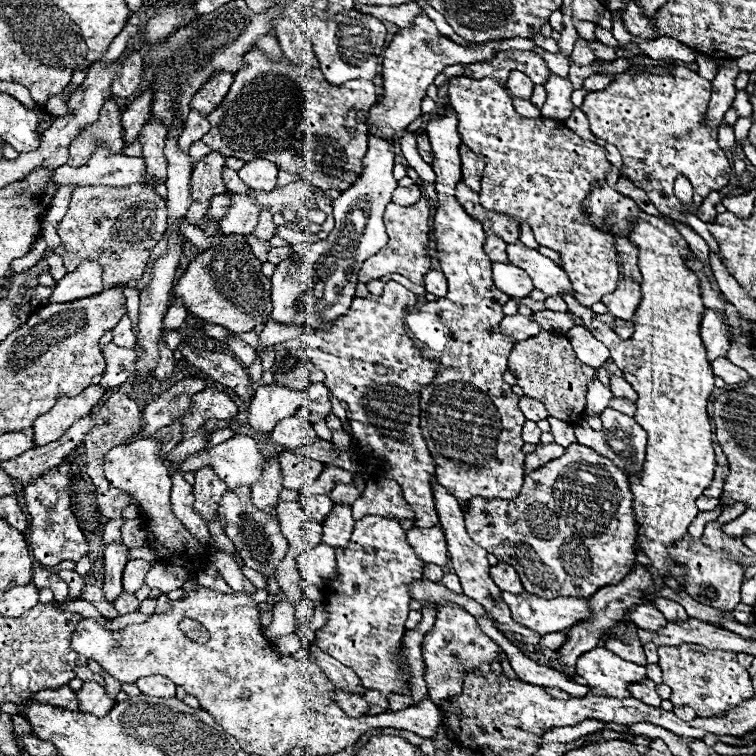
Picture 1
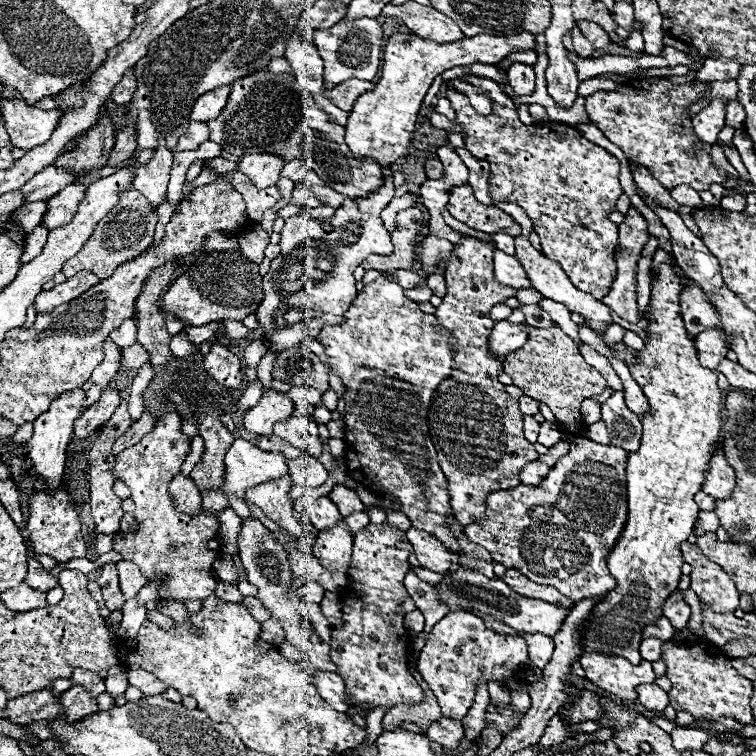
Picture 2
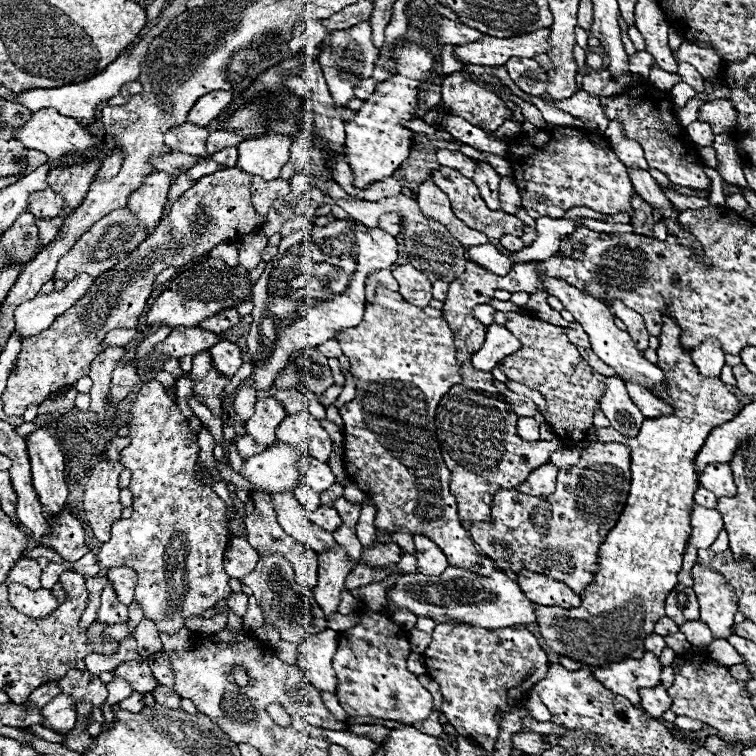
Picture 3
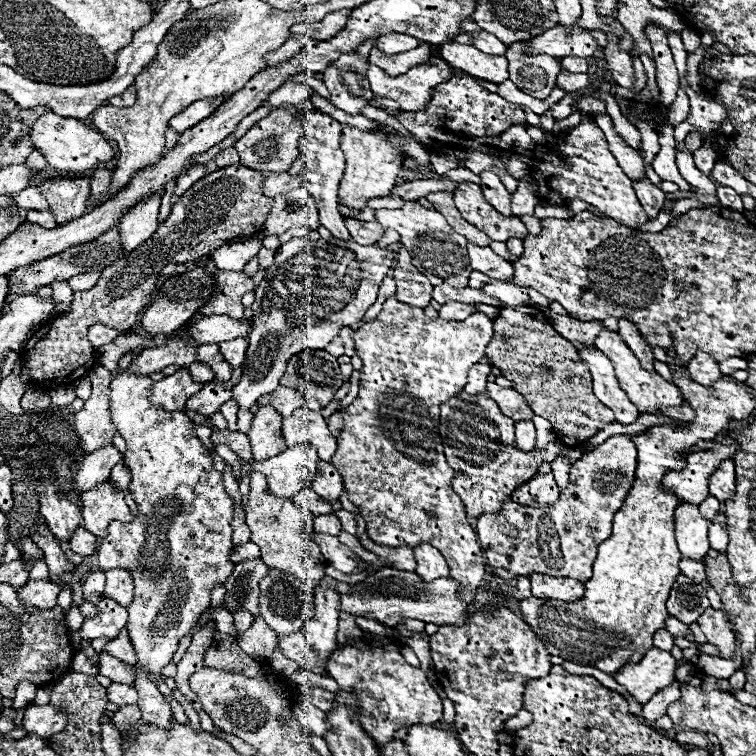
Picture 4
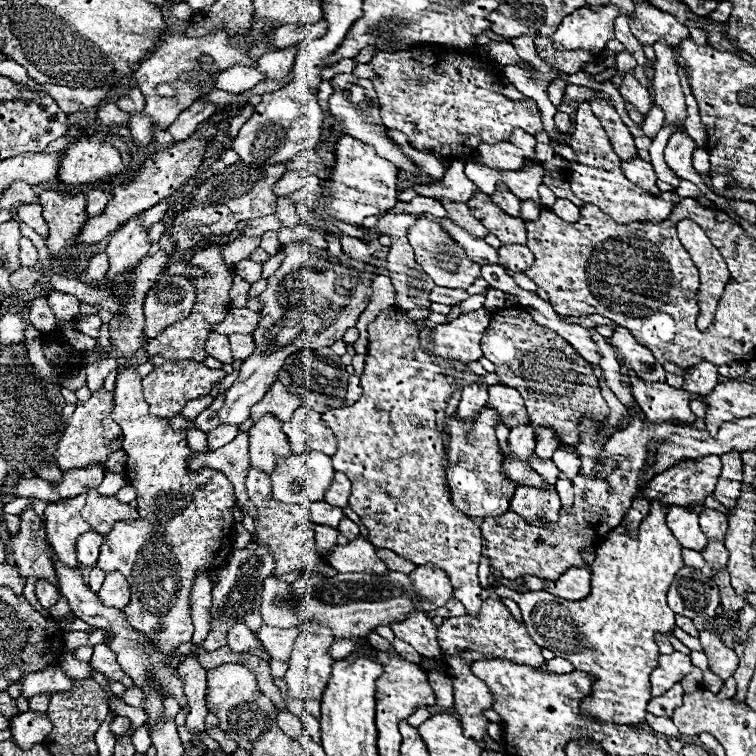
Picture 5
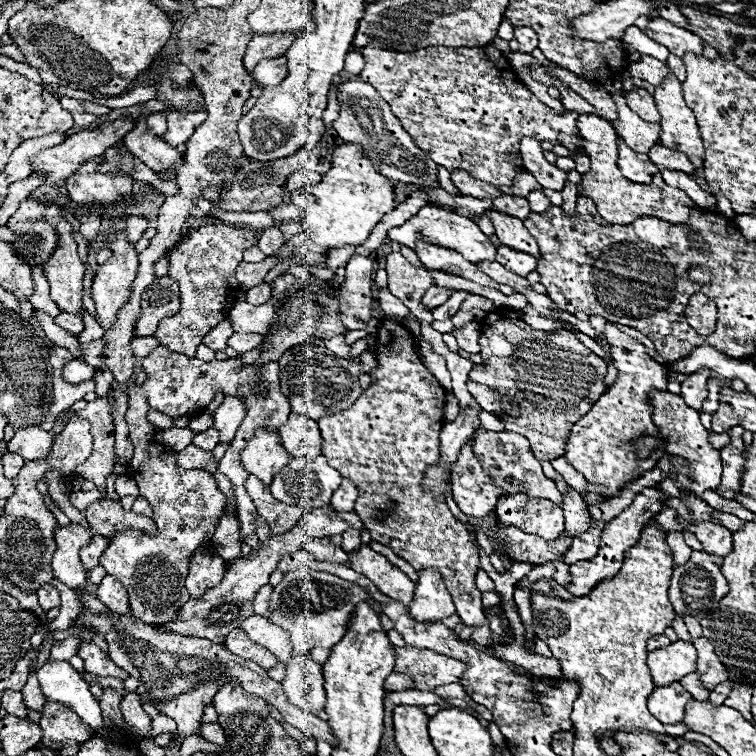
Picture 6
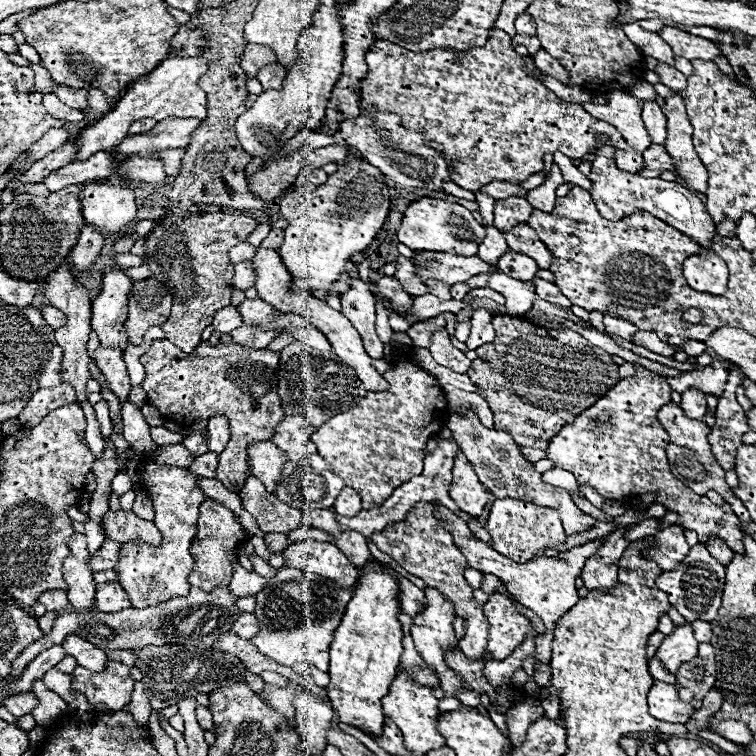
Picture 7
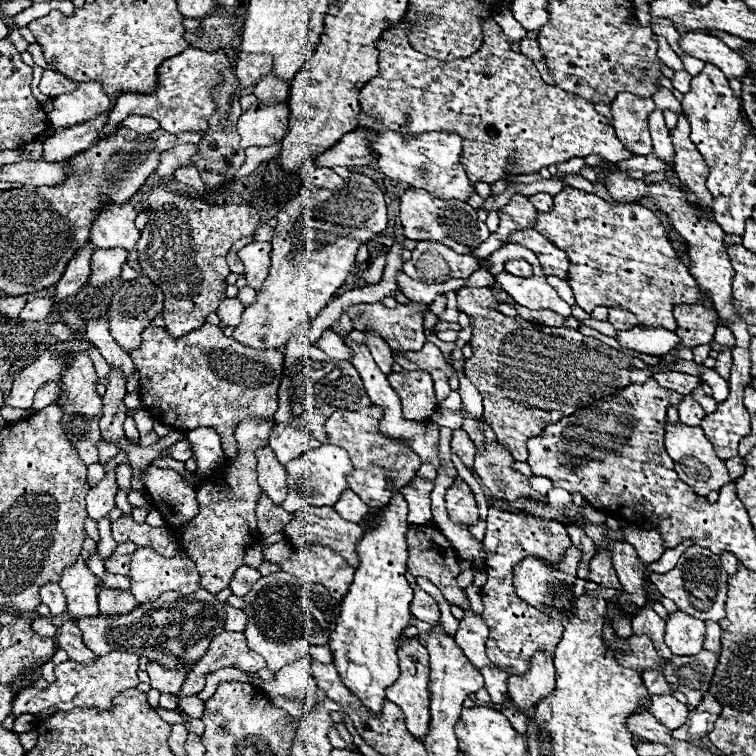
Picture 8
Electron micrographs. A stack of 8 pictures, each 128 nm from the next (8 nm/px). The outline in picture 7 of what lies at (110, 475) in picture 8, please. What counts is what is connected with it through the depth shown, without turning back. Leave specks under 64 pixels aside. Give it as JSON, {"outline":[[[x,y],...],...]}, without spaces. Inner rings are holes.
{"outline":[[[86,401],[80,404],[87,420],[85,438],[88,447],[96,458],[100,458],[104,451],[104,440],[102,439],[100,426],[96,420],[95,412],[92,405]]]}

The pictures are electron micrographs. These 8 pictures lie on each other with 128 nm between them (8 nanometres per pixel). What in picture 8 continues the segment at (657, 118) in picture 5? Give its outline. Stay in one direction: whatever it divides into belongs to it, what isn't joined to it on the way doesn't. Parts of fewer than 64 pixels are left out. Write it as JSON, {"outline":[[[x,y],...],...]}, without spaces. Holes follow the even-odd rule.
{"outline":[[[620,92],[612,102],[614,130],[620,142],[634,156],[646,156],[652,152],[652,140],[648,132],[648,116],[656,110],[650,98],[638,98],[628,92]]]}

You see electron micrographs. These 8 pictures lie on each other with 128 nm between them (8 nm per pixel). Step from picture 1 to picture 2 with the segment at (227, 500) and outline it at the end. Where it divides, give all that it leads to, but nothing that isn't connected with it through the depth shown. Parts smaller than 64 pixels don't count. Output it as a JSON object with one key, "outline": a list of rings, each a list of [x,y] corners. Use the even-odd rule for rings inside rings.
{"outline":[[[248,516],[242,520],[242,530],[238,536],[238,550],[240,550],[240,560],[246,570],[246,580],[254,586],[258,586],[256,598],[264,604],[266,610],[270,610],[272,618],[276,618],[284,632],[286,640],[294,644],[298,650],[306,652],[312,660],[312,664],[320,670],[330,670],[336,672],[336,666],[330,662],[330,624],[326,616],[320,610],[320,604],[304,602],[298,598],[296,590],[292,590],[292,580],[294,574],[288,566],[288,554],[286,550],[270,536],[270,530],[260,524],[260,520]]]}

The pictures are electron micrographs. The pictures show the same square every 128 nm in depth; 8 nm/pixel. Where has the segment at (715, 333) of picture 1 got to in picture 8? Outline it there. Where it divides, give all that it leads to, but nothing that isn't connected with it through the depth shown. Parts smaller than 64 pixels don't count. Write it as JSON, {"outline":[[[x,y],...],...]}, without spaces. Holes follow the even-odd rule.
{"outline":[[[684,396],[684,400],[678,404],[678,414],[680,422],[688,426],[700,426],[700,420],[706,416],[702,406],[692,400],[692,396]]]}

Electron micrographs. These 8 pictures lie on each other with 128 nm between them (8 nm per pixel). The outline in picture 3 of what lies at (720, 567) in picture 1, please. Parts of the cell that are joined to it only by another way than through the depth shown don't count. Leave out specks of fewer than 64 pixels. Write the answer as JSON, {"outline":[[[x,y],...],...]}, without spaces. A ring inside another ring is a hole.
{"outline":[[[696,562],[692,568],[694,574],[694,592],[698,596],[700,620],[710,628],[714,638],[726,640],[732,634],[734,614],[738,610],[736,596],[730,584],[724,578],[710,570],[708,566]]]}

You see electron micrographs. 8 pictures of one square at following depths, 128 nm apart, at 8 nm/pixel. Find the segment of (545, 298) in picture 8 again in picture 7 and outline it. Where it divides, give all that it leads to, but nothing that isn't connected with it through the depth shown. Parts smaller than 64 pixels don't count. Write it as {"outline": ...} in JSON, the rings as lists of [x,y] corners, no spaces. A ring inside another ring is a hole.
{"outline":[[[504,272],[492,274],[488,286],[506,296],[506,310],[510,316],[522,316],[534,306],[534,300],[538,298],[532,282],[516,280]]]}

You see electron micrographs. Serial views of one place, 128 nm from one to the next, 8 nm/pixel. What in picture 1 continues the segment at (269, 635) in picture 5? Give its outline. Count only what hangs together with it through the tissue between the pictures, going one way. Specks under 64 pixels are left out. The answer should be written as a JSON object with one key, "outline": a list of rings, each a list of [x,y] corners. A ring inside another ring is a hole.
{"outline":[[[334,688],[332,698],[334,698],[334,702],[340,706],[340,710],[346,712],[348,716],[352,716],[352,718],[358,718],[358,716],[366,714],[366,710],[370,708],[368,702],[364,702],[364,698],[362,698],[360,694],[344,692],[342,688]]]}

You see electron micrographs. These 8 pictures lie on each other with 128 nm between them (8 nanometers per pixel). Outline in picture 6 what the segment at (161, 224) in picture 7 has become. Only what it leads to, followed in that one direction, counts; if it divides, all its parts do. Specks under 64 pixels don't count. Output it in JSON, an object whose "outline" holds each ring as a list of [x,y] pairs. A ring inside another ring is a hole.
{"outline":[[[206,224],[202,228],[186,232],[174,248],[168,250],[168,278],[180,284],[180,310],[176,316],[164,318],[158,324],[156,338],[172,352],[196,356],[196,348],[210,328],[214,328],[232,308],[238,296],[236,268],[242,262],[244,248],[256,244],[250,228],[238,228],[230,224]]]}

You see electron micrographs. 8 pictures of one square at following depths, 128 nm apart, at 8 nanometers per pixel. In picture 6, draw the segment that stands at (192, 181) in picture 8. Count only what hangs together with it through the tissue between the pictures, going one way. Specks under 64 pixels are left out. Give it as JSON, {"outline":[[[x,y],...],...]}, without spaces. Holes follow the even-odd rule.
{"outline":[[[146,116],[138,118],[134,130],[124,138],[124,146],[154,172],[174,170],[182,158],[176,148],[170,148],[158,136],[150,136],[146,132]]]}

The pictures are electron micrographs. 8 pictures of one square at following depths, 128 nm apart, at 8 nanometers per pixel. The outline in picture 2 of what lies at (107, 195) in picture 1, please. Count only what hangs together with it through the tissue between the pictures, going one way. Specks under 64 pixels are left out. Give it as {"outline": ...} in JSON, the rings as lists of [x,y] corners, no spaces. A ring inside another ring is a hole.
{"outline":[[[70,184],[56,192],[52,198],[46,200],[46,212],[42,216],[44,226],[56,228],[58,224],[66,224],[76,214],[76,206],[80,204],[82,196],[86,192],[86,186],[82,184]],[[132,186],[126,188],[120,194],[118,206],[112,208],[110,214],[98,222],[94,234],[88,238],[88,242],[82,246],[82,250],[64,262],[62,274],[68,278],[80,270],[88,270],[88,272],[94,272],[100,280],[112,276],[112,272],[120,264],[124,264],[124,260],[138,258],[152,244],[156,222],[158,222],[156,208],[150,208],[146,198],[140,196],[140,192],[136,192]]]}

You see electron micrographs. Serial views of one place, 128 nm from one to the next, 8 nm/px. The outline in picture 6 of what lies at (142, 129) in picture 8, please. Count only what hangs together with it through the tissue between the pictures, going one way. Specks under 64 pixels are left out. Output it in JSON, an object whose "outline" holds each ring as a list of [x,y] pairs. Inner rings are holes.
{"outline":[[[164,112],[150,114],[146,122],[148,122],[148,132],[158,134],[158,136],[164,136],[164,132],[166,132],[166,114]]]}

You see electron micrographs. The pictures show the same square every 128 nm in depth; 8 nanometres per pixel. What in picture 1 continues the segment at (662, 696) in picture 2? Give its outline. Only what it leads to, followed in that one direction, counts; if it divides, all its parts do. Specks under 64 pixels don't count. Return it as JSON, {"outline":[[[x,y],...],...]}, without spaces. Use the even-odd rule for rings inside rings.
{"outline":[[[644,680],[644,682],[638,682],[638,684],[630,684],[628,690],[632,692],[632,696],[648,706],[654,706],[654,708],[660,708],[660,696],[656,694],[656,684],[652,680]]]}

